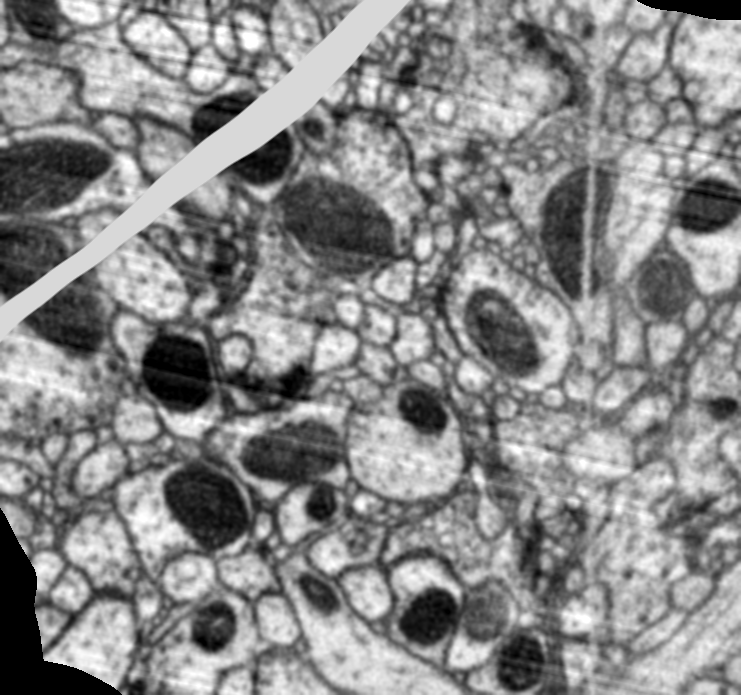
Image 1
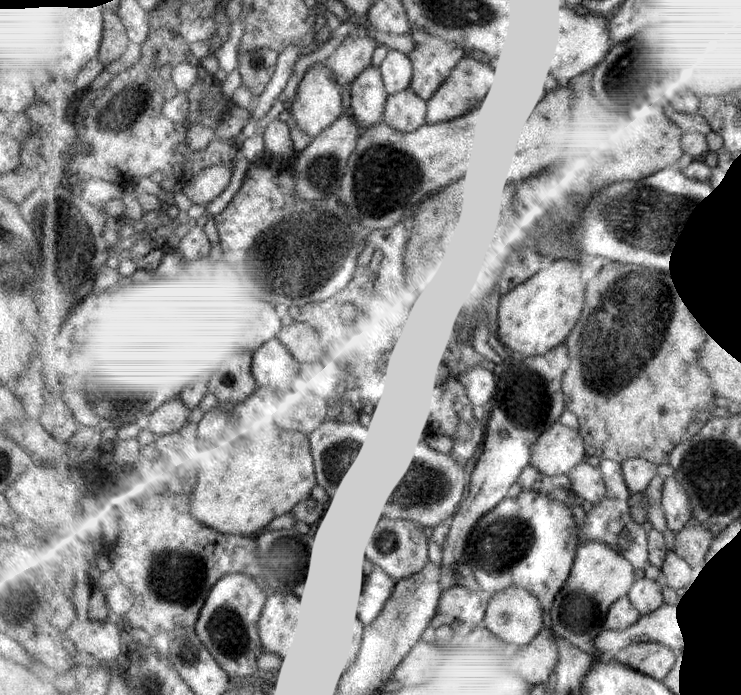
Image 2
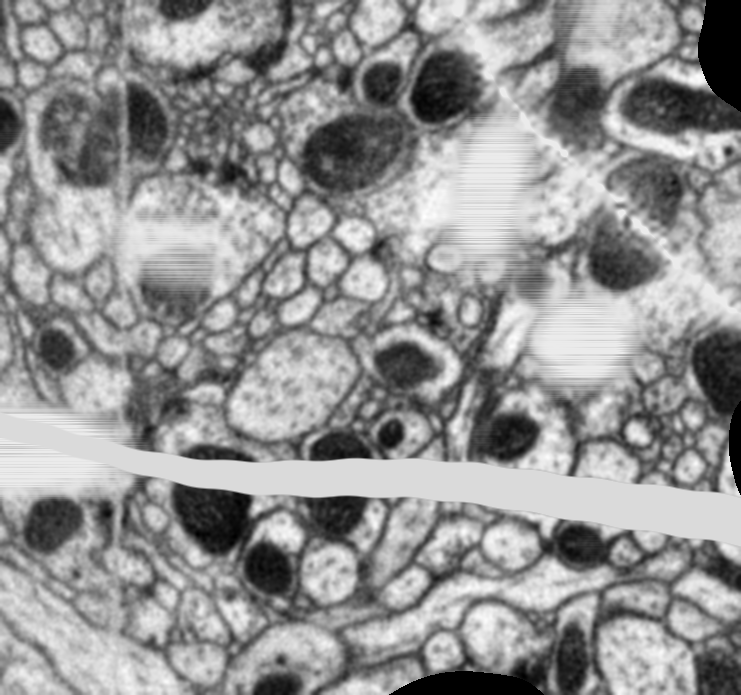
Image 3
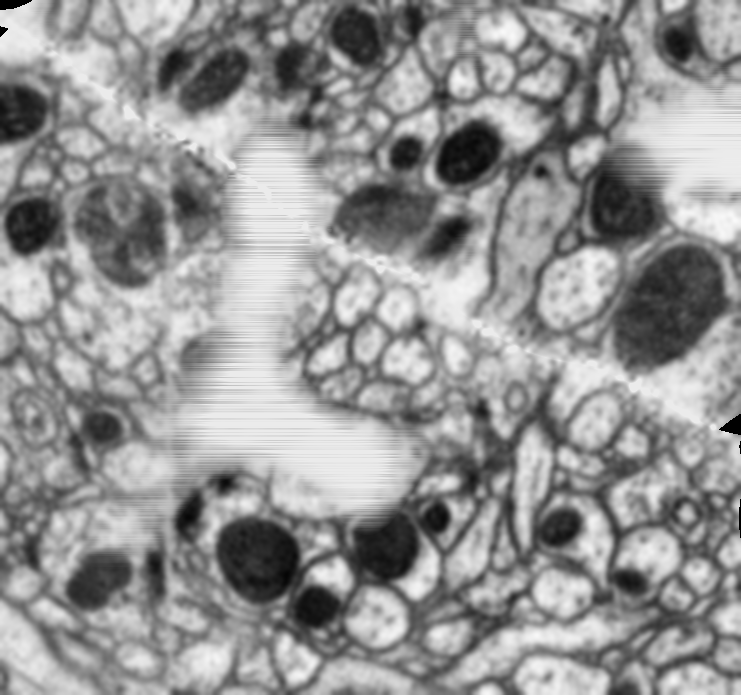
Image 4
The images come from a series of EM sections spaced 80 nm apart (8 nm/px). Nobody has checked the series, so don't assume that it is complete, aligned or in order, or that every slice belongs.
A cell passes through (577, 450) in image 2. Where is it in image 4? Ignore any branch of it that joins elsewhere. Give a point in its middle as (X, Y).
(599, 420)

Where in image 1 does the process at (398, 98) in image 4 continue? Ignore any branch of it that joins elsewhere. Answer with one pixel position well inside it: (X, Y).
(294, 36)

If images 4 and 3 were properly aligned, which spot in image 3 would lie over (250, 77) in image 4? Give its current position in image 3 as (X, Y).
(220, 2)

